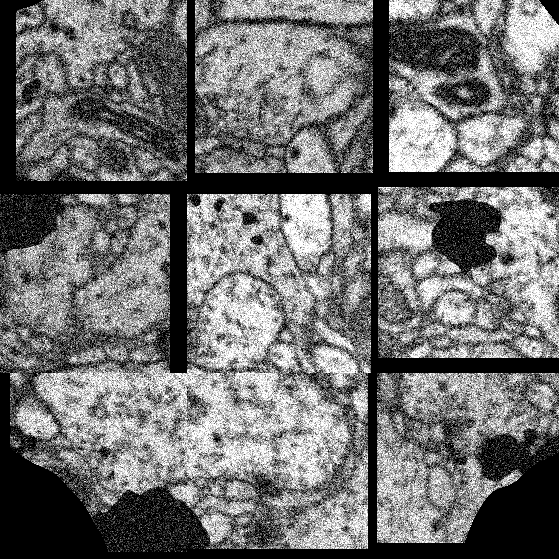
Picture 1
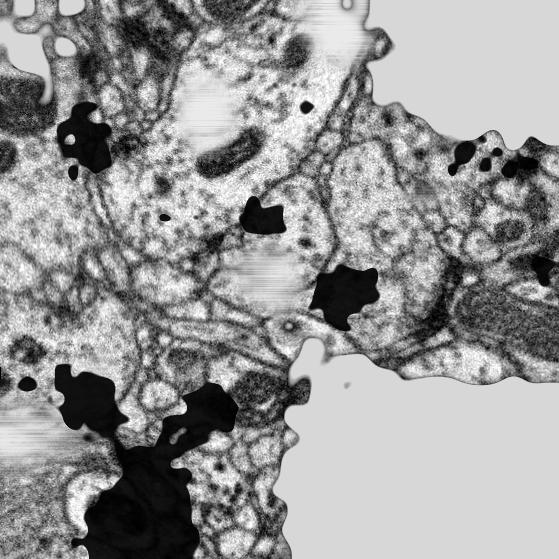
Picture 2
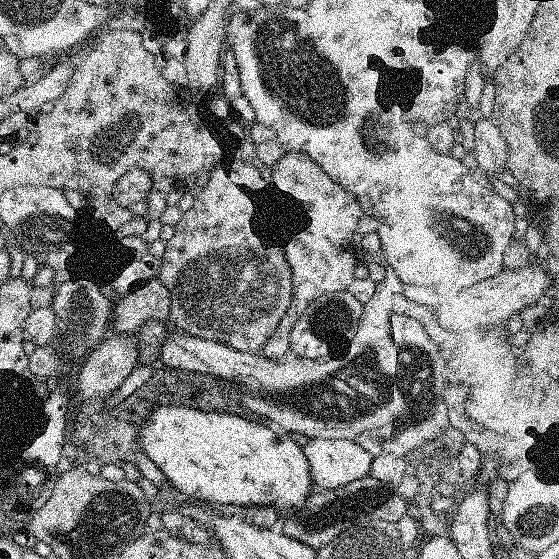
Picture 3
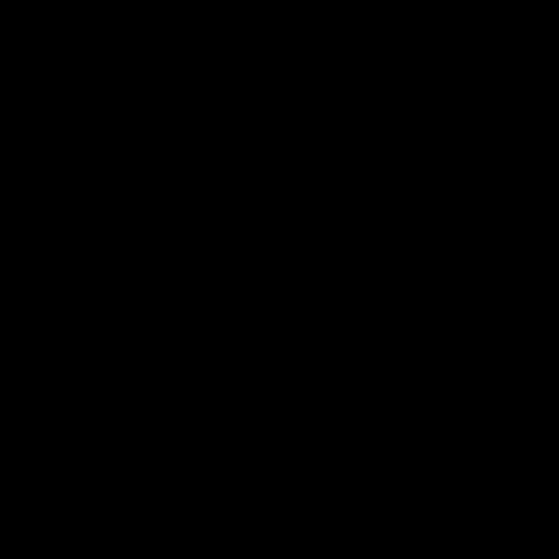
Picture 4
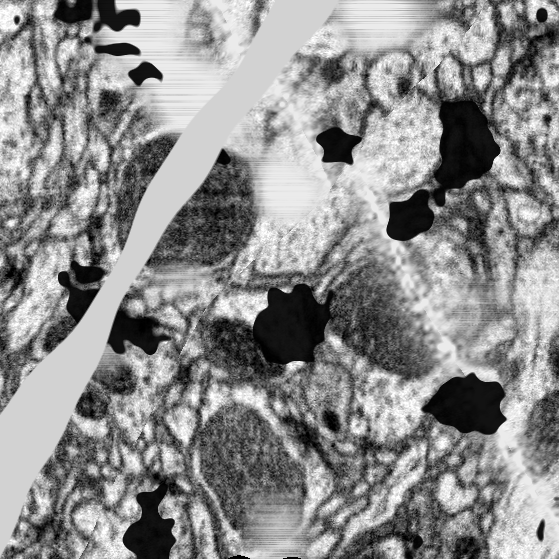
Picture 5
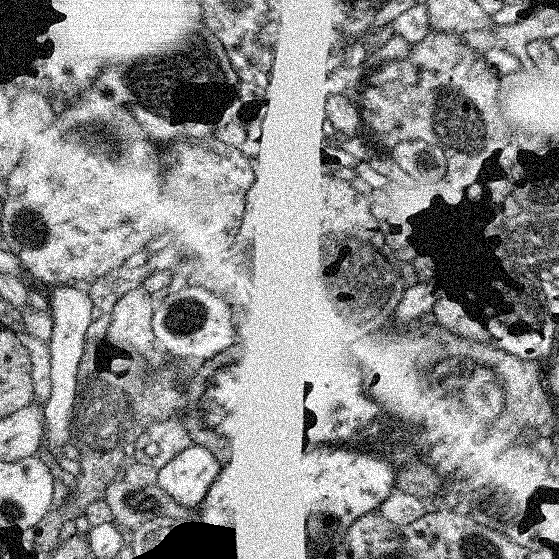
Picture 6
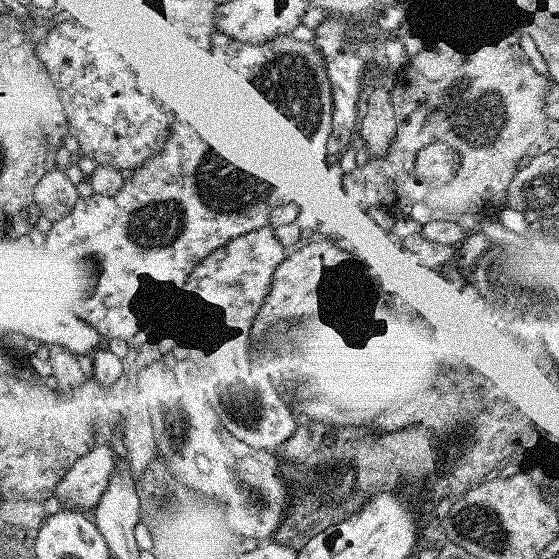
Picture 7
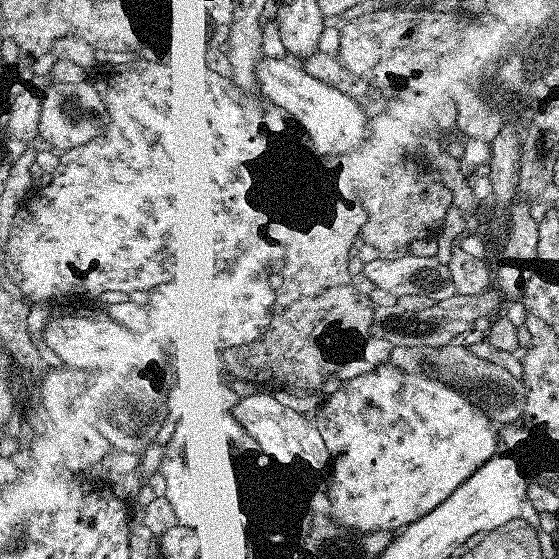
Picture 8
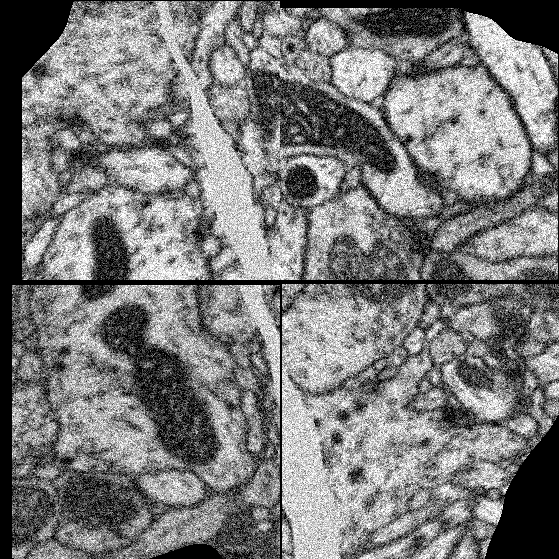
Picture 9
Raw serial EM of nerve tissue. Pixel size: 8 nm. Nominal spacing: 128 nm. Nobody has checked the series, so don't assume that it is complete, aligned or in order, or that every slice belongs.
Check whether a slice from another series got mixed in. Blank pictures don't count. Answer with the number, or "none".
5

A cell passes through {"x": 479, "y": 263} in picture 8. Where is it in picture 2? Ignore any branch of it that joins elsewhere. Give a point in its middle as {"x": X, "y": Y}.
{"x": 518, "y": 192}

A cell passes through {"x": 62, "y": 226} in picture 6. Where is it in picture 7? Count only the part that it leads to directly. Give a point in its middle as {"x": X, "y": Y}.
{"x": 122, "y": 259}

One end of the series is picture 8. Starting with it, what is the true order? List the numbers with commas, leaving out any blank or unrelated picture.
8, 1, 2, 9, 3, 7, 6

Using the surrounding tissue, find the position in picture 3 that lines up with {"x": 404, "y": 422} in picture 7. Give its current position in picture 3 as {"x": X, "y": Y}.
{"x": 190, "y": 361}

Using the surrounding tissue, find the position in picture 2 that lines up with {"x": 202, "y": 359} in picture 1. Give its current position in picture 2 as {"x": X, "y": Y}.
{"x": 281, "y": 190}

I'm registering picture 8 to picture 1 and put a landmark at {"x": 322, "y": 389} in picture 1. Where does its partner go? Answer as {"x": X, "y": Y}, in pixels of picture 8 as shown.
{"x": 54, "y": 302}

